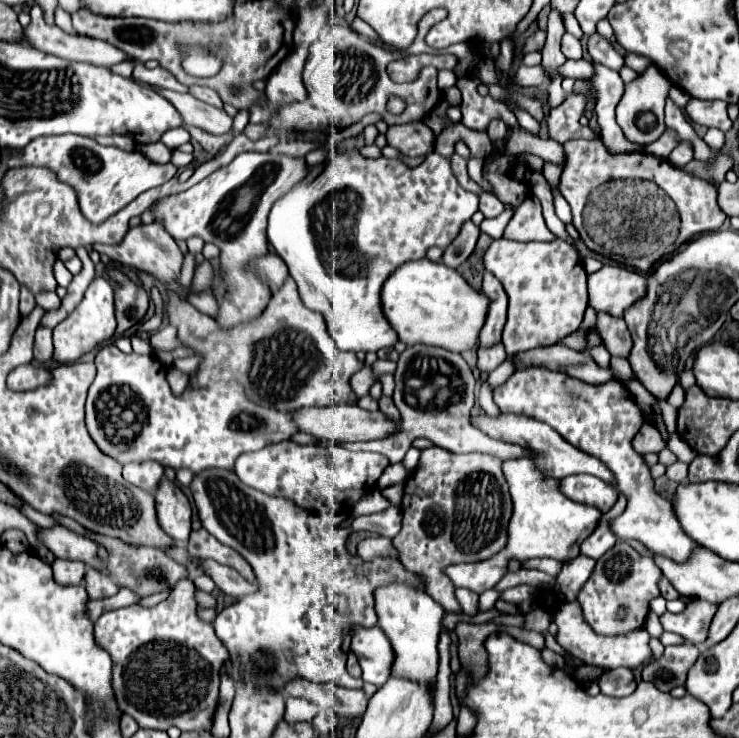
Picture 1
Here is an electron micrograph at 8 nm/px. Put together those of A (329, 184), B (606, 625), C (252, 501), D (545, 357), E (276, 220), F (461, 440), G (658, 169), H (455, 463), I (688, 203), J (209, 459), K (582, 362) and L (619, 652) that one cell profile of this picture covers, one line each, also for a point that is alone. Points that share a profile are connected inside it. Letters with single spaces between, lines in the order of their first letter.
A E
B
C
D K
F
G I
H
J
L

